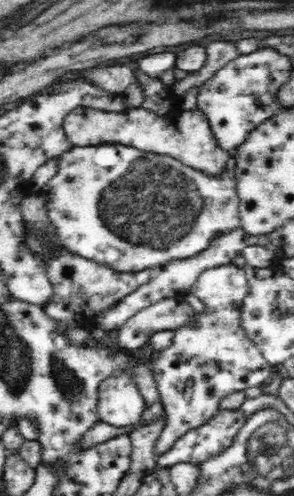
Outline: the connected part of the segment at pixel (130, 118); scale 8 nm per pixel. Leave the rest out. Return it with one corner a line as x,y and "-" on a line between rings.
77,107
65,117
63,128
75,146
111,143
134,146
146,152
169,154
185,162
192,169
202,170
210,175
222,171
231,154
231,151
222,150
215,145
210,126
203,119
203,114
197,110
174,116
159,116
141,107
128,110
124,114
108,114
91,107

